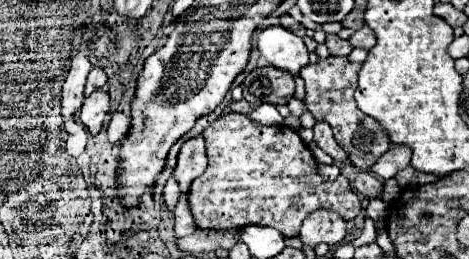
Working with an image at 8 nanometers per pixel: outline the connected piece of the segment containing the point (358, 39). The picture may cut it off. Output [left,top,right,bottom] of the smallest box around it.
[351,26,375,50]

